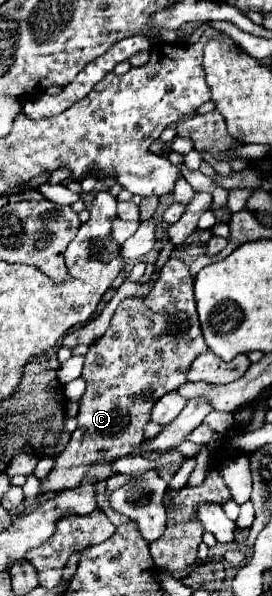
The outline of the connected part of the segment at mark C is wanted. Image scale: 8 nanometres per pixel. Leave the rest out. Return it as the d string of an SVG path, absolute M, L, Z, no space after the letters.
M171 257L159 271L159 281L155 283L149 297L143 301L131 297L123 299L111 319L111 327L107 329L107 333L89 347L81 375L87 381L87 389L81 397L81 407L77 415L79 427L71 435L71 441L65 447L65 451L55 459L53 471L41 483L41 491L77 487L77 483L83 481L83 475L87 473L87 467L91 463L103 463L103 459L117 459L129 455L135 447L139 447L139 443L145 441L143 433L151 417L151 407L165 393L175 391L177 387L187 383L187 369L191 367L193 359L197 359L205 351L207 345L203 341L203 333L199 327L199 317L193 299L193 277L189 273L189 265L181 259Z

